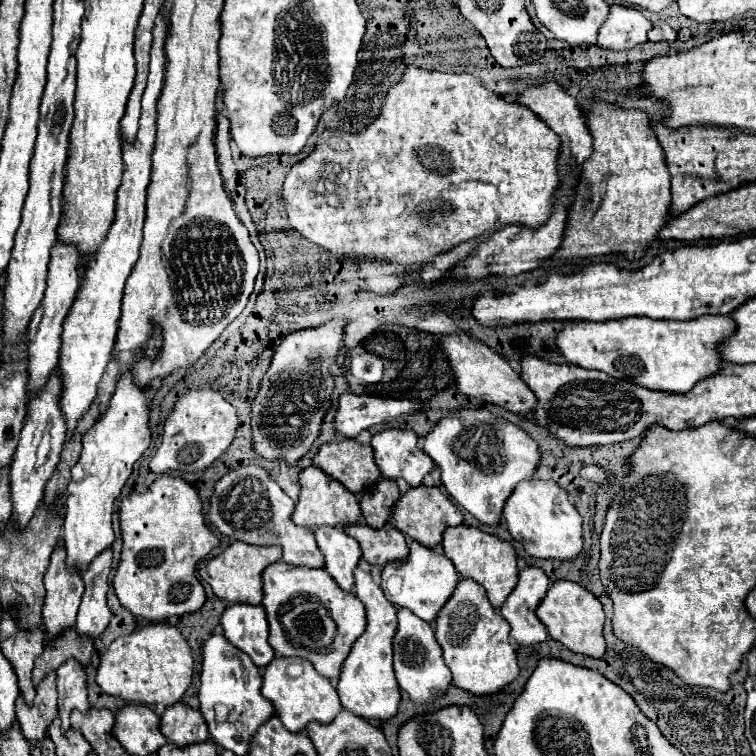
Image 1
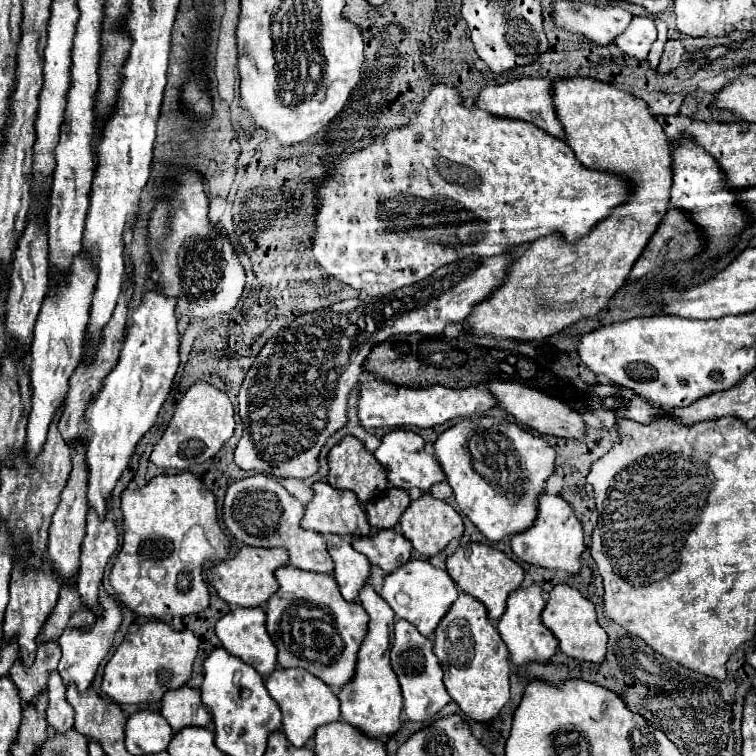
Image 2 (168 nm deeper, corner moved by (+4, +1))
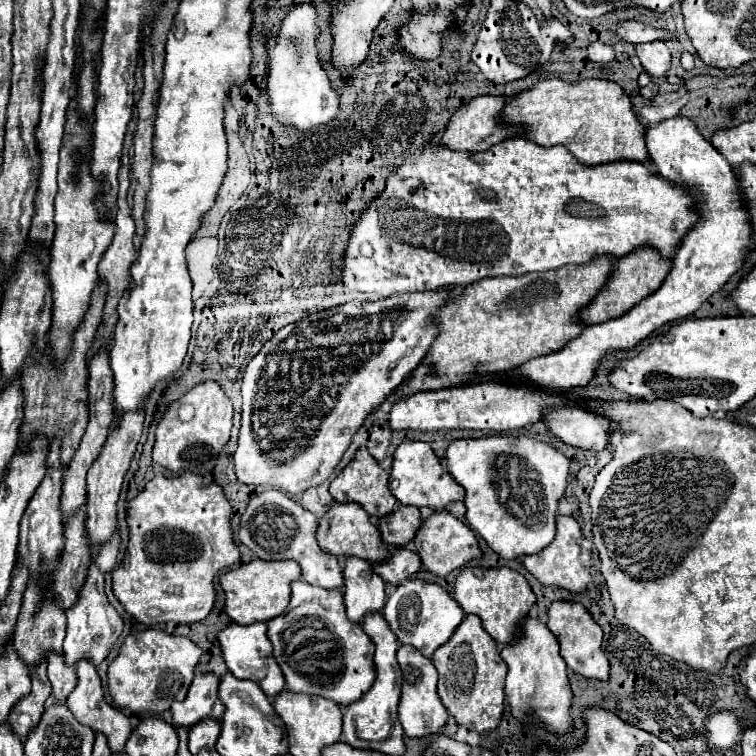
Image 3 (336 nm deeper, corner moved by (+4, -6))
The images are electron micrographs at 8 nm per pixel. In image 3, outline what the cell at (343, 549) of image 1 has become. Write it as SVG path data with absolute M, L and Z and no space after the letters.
M345 558L345 606L347 618L355 624L363 622L365 614L381 612L385 606L385 582L373 572L373 566L359 558Z

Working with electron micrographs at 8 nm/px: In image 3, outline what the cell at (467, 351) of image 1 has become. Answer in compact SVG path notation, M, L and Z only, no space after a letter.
M565 406L563 410L551 410L545 424L547 430L565 444L591 450L603 450L613 432L613 422L589 408Z

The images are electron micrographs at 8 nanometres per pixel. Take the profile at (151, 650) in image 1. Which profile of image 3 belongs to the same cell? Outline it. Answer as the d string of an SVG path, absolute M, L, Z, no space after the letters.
M155 628L129 634L121 644L117 658L107 668L109 692L119 706L131 712L161 714L169 710L173 702L185 700L201 654L203 650L187 636L165 634Z

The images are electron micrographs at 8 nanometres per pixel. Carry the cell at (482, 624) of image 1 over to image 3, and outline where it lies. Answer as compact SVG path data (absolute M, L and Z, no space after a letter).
M471 614L463 618L461 626L457 626L457 634L453 634L453 642L437 650L437 654L433 656L433 664L439 672L437 694L455 722L479 734L495 730L505 708L503 686L507 666L497 654L497 642L483 630L477 616Z

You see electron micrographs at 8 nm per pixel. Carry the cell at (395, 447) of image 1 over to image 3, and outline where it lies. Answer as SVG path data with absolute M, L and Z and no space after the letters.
M405 440L397 446L393 456L393 470L389 478L389 486L393 496L405 506L427 506L433 510L445 510L451 502L463 502L465 490L453 480L453 476L441 466L439 458L425 442Z

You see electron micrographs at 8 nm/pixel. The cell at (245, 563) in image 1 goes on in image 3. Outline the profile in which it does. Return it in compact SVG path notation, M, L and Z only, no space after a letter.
M253 560L249 564L243 564L237 570L231 570L221 576L221 588L225 590L227 596L225 612L233 622L241 626L277 618L289 606L291 582L295 580L301 580L301 566L291 560L281 560L281 562Z

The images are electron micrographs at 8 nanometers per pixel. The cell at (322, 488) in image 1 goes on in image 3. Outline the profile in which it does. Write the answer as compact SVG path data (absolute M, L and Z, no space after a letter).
M335 502L329 508L329 512L319 520L317 542L325 552L329 552L337 558L357 556L357 558L363 558L367 562L385 562L391 556L389 546L385 546L377 526L371 524L369 514L359 504L337 504Z

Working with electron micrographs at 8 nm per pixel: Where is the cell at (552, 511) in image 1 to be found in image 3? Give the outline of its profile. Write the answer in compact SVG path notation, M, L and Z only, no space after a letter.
M559 516L557 518L557 538L541 550L541 554L531 554L523 560L525 568L545 586L561 586L569 592L585 592L585 588L591 584L591 552L583 548L583 532L575 518L571 516Z

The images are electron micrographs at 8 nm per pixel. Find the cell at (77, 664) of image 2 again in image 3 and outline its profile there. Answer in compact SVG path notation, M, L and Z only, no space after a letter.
M117 530L113 538L109 538L109 542L105 542L105 546L101 546L97 556L91 560L87 578L79 590L79 600L67 610L67 638L63 642L63 652L65 652L65 662L69 666L75 666L81 658L89 658L91 662L101 664L123 630L123 620L117 614L117 610L107 602L107 596L103 590L105 572L115 566L119 544L121 544L121 536Z

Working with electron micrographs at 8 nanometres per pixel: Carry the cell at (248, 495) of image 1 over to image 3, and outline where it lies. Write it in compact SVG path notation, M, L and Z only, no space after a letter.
M265 490L263 494L255 496L245 514L241 516L241 542L255 552L261 560L295 560L303 570L303 580L321 586L321 588L341 588L343 586L343 568L339 560L327 552L323 552L317 544L317 526L319 518L305 510L301 504L291 500L279 490Z

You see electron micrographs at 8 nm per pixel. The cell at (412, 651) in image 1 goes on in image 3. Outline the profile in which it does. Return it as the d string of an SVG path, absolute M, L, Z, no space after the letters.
M401 646L397 650L397 660L403 670L403 694L399 702L399 720L403 732L409 738L425 738L441 732L441 728L447 724L449 714L445 706L441 706L441 700L437 698L437 670L433 662L423 654L417 654L413 646Z

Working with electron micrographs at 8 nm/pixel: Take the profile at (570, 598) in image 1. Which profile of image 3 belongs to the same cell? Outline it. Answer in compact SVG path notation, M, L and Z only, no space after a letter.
M553 602L549 606L547 628L557 638L559 646L561 646L561 656L573 672L577 672L585 678L595 678L595 680L607 680L609 678L609 660L605 658L605 654L601 650L603 632L597 626L597 622L591 618L591 614L585 610L583 604Z

